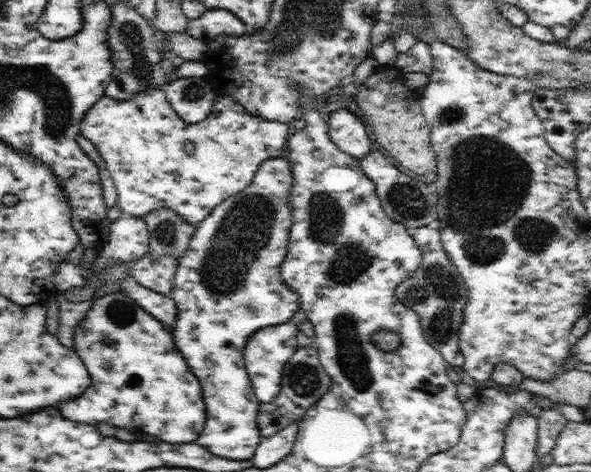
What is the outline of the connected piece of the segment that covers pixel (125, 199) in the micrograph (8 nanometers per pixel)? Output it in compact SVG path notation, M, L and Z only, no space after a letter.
M160 87L139 92L131 100L115 100L103 94L85 112L79 130L101 153L117 189L117 205L124 215L144 218L153 210L169 208L185 218L185 222L197 225L223 200L245 190L253 181L261 163L281 157L281 150L293 129L291 124L265 120L249 113L233 96L225 93L216 98L205 120L189 124L173 110Z

